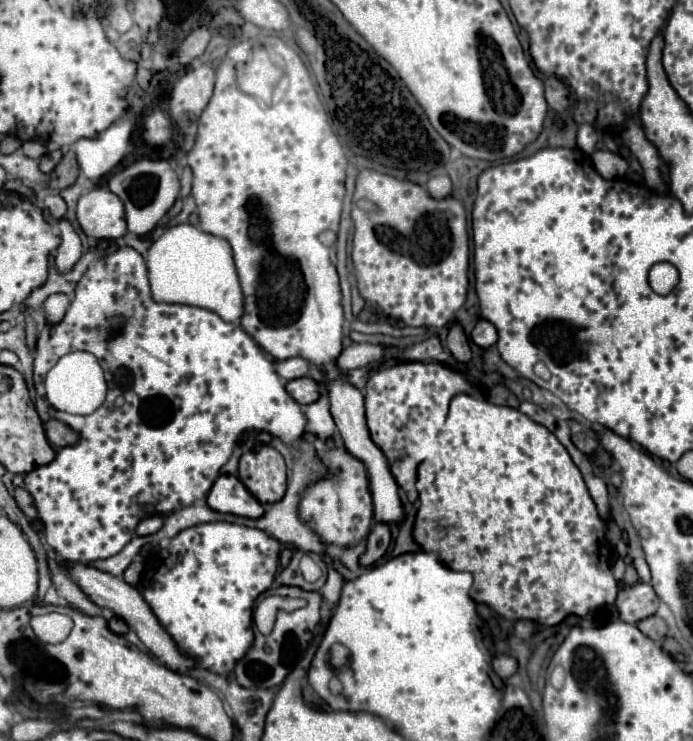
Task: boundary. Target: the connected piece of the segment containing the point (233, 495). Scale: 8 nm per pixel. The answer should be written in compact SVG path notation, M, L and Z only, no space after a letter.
M222 474L210 488L206 502L216 512L260 518L264 516L264 506L244 488L244 484L236 476Z

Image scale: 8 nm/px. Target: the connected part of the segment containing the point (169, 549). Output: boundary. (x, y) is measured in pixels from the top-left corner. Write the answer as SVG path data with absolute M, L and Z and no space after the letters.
M228 522L198 524L196 528L186 528L174 536L166 548L160 548L146 560L142 596L166 632L188 656L196 658L198 666L214 674L228 674L236 660L240 660L240 656L244 656L244 652L252 646L254 600L270 588L278 572L278 554L280 542L256 528L244 528Z

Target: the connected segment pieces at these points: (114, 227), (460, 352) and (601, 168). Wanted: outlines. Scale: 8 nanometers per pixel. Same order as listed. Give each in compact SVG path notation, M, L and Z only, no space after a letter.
M96 186L78 200L78 222L88 236L116 240L128 234L122 200L106 186Z
M458 322L450 324L450 330L448 330L448 338L446 338L446 348L450 350L450 354L458 360L458 362L470 362L472 358L472 352L470 352L470 346L468 346L468 338L462 330L462 326Z
M598 150L592 154L592 162L594 162L594 168L600 172L600 176L604 178L622 178L626 174L626 160L620 158L618 154L614 152L608 152L608 150Z

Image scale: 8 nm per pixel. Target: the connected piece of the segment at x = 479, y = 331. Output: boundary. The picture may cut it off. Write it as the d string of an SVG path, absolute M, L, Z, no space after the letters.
M478 320L470 336L472 336L474 344L478 344L480 348L490 348L490 346L496 344L496 340L498 340L496 328L494 328L488 320Z

